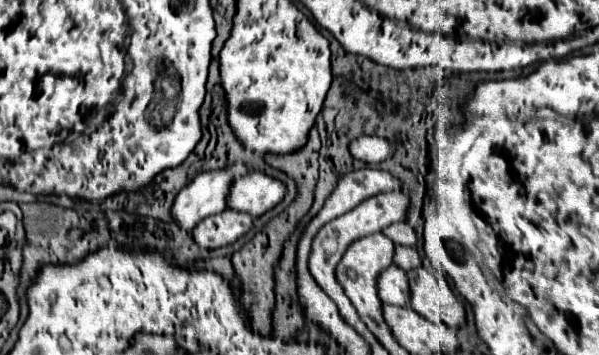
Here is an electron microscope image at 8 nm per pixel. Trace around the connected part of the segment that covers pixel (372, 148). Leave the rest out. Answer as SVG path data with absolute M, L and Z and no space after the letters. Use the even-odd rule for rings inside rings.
M368 135L350 141L348 149L350 149L350 155L354 159L370 163L370 165L386 161L392 155L392 151L394 151L390 141L380 139L380 137L368 137Z

